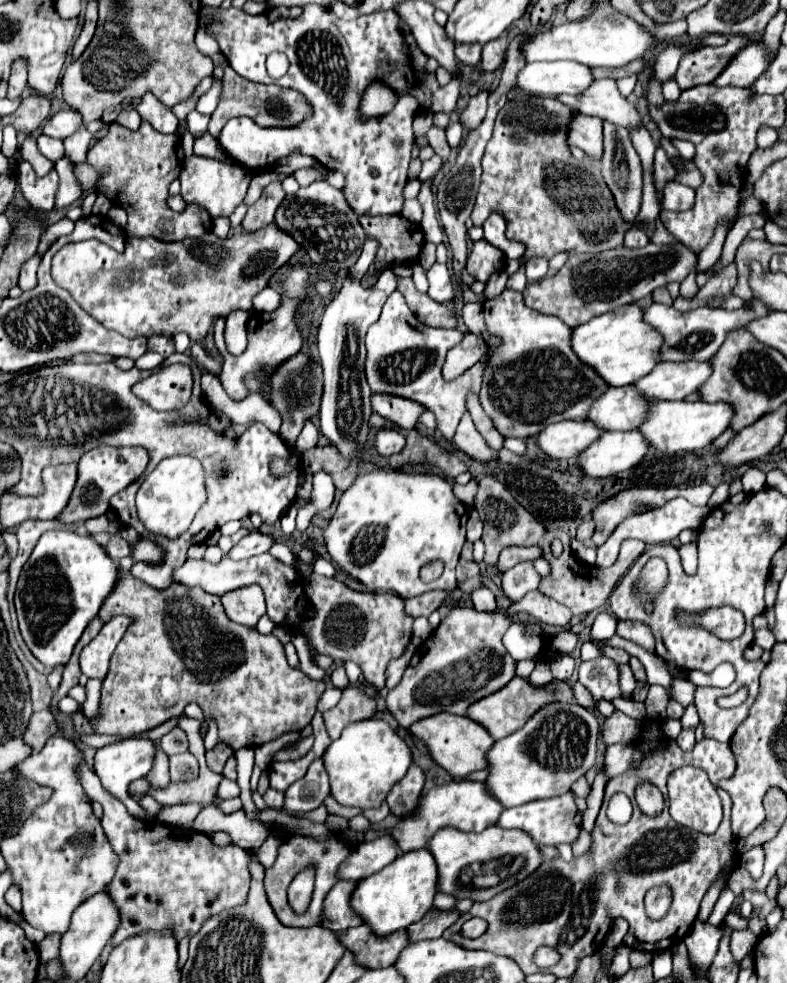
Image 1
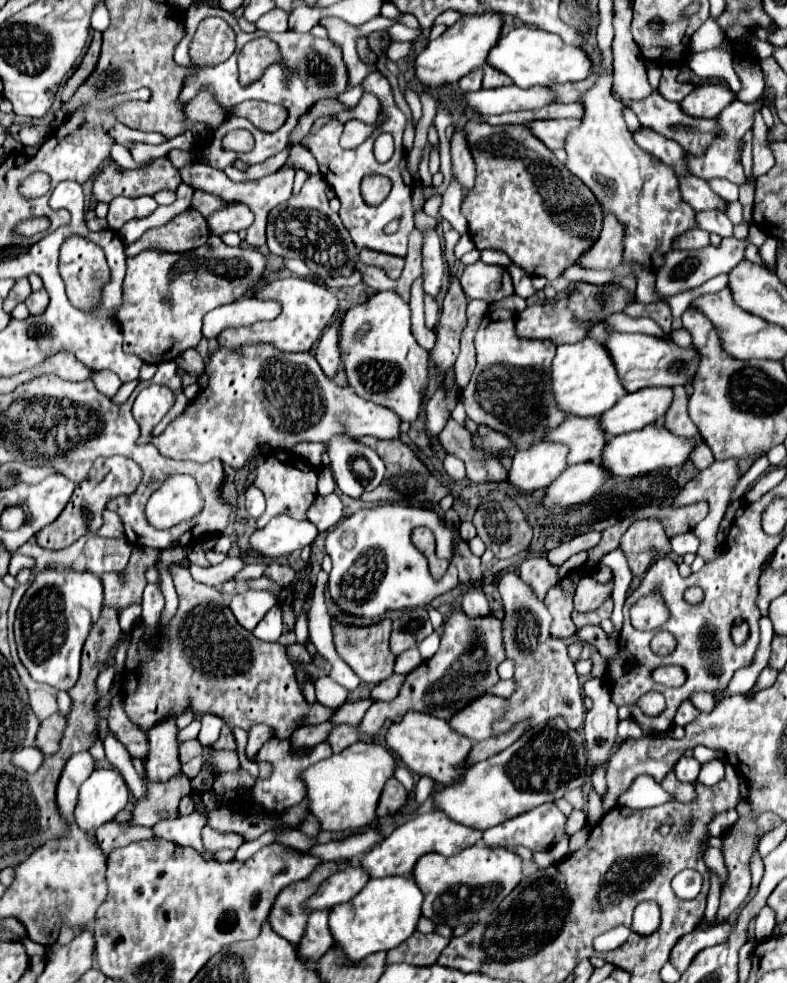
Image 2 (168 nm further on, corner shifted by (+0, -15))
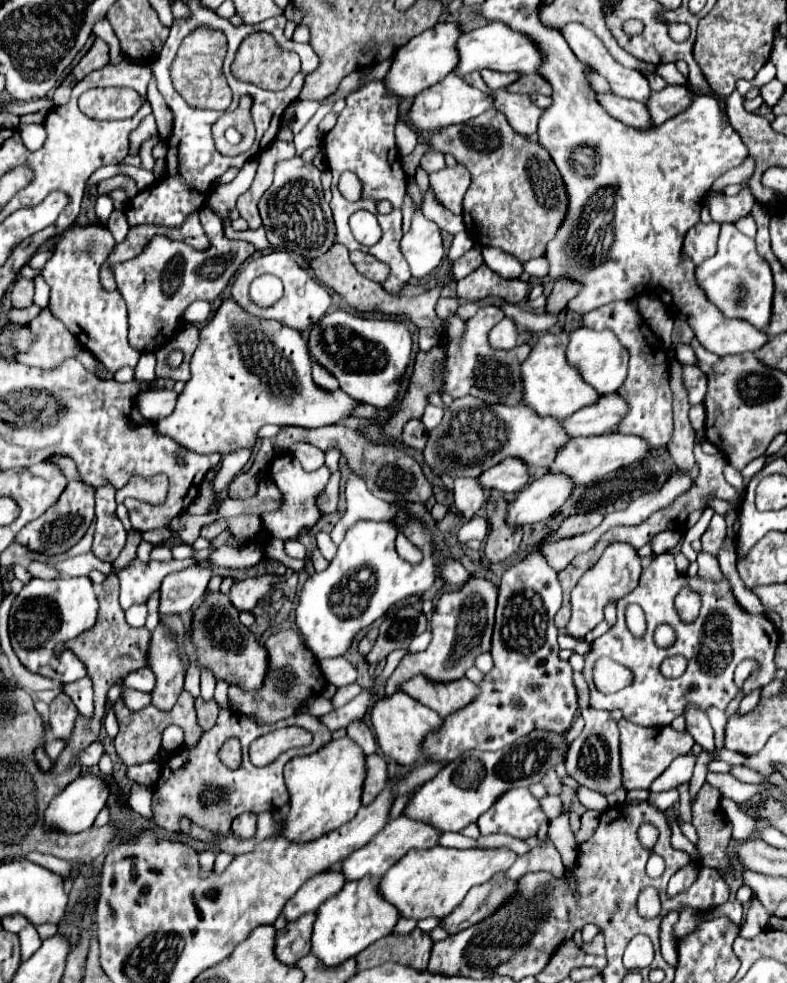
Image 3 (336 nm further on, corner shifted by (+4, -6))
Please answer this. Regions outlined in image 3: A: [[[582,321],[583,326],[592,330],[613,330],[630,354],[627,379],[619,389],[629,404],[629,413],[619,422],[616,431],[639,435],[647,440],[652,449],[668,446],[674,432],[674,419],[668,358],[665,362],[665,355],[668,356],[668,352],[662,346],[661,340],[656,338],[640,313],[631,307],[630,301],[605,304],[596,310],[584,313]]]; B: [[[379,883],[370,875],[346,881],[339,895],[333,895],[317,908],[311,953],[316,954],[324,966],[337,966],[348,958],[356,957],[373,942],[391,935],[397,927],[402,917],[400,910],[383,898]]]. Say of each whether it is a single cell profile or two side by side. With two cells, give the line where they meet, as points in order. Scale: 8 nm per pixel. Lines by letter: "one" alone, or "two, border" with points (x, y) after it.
A: one
B: one

